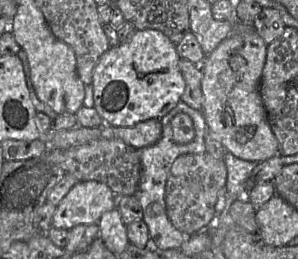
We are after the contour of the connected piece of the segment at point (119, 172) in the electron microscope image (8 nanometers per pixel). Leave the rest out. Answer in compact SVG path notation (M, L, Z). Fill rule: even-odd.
M99 139L88 144L62 150L61 168L78 181L98 181L107 185L116 196L133 196L141 177L140 157L136 148L120 139Z

